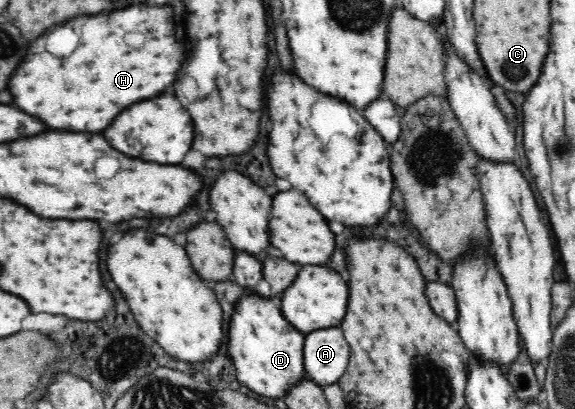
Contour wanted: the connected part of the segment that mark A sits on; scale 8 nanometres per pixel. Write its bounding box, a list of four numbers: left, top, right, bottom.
[304,328,349,387]

